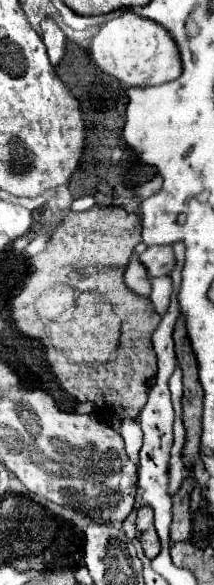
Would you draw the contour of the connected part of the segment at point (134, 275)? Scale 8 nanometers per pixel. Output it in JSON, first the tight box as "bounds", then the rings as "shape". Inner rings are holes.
{"bounds":[124,253,150,297],"shape":[[[134,253],[126,265],[126,273],[124,273],[124,283],[130,291],[134,291],[136,295],[148,297],[150,285],[148,285],[148,273],[144,271],[144,267],[140,267],[138,255]]]}

